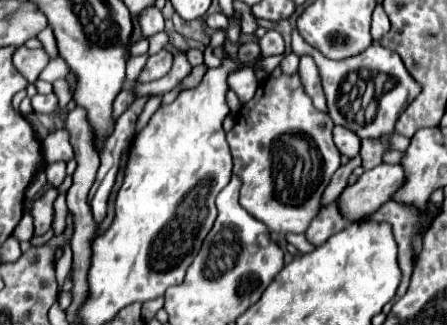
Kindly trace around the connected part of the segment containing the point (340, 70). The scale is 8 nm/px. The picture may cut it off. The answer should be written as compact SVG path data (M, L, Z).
M295 28L292 32L292 50L298 55L310 55L322 75L322 85L324 85L324 93L328 99L328 115L334 121L334 125L342 125L350 131L354 131L360 139L380 139L380 137L388 137L392 135L396 129L396 121L400 117L400 113L406 109L406 105L418 95L420 87L418 83L412 79L412 75L408 71L404 71L404 63L400 59L398 53L380 47L378 43L372 43L372 47L368 47L364 53L344 59L344 61L330 61L326 59L322 53L307 44Z

